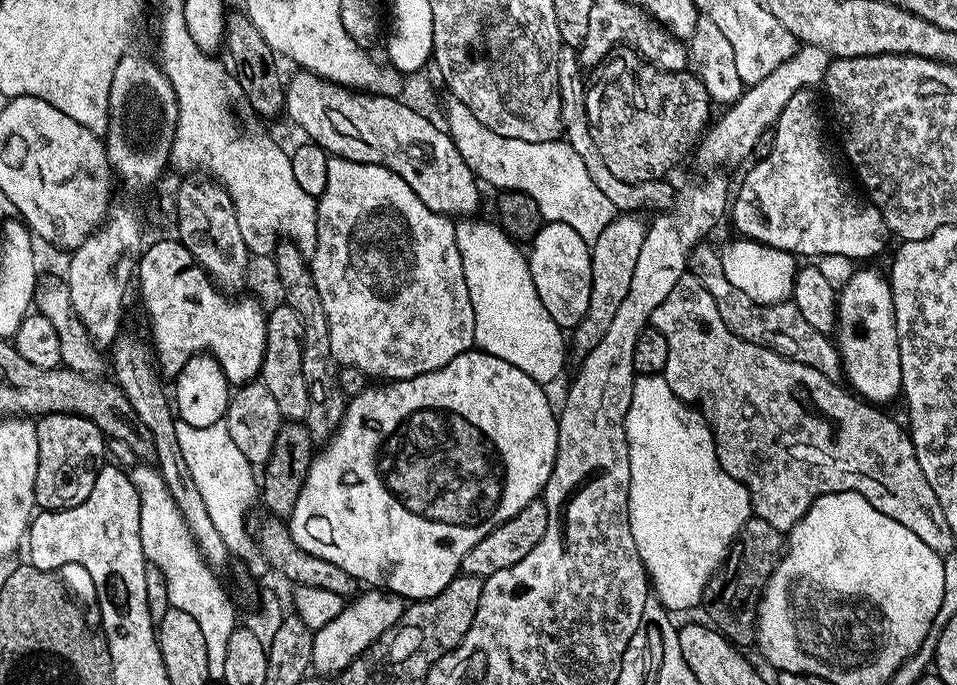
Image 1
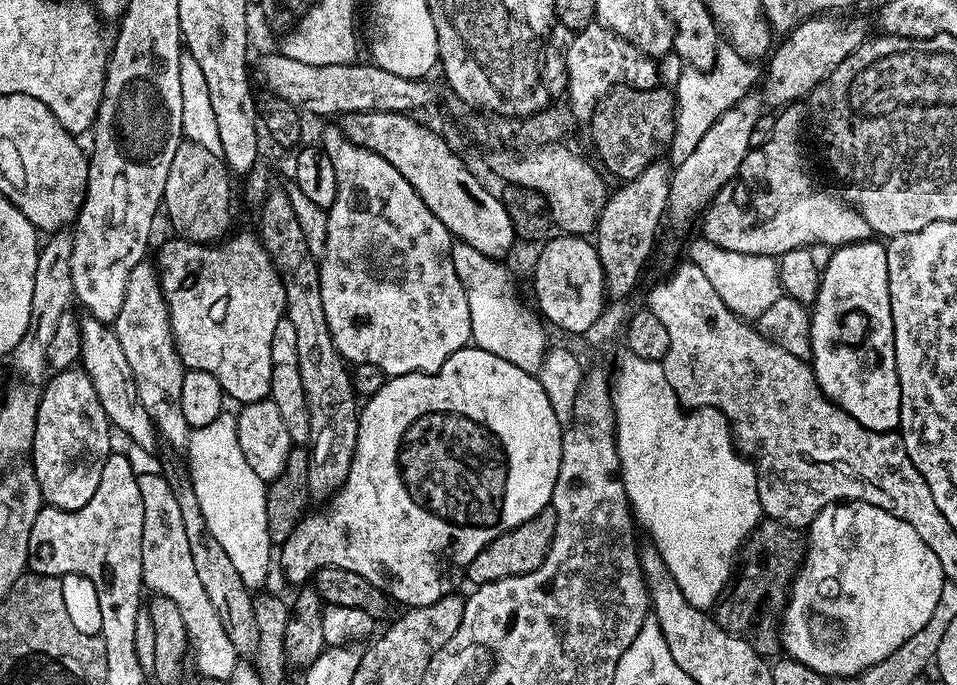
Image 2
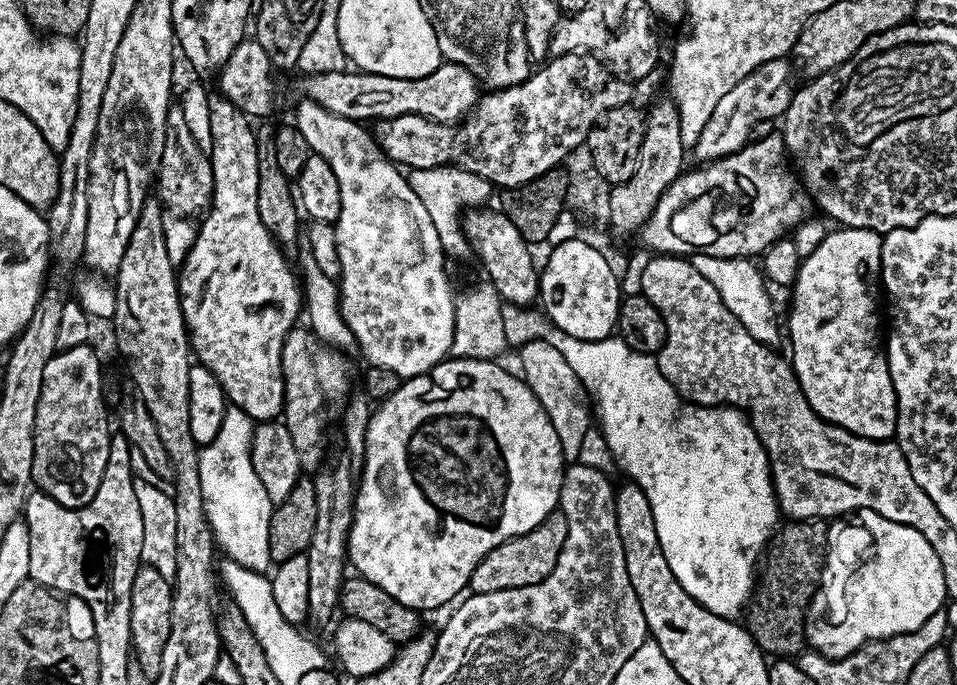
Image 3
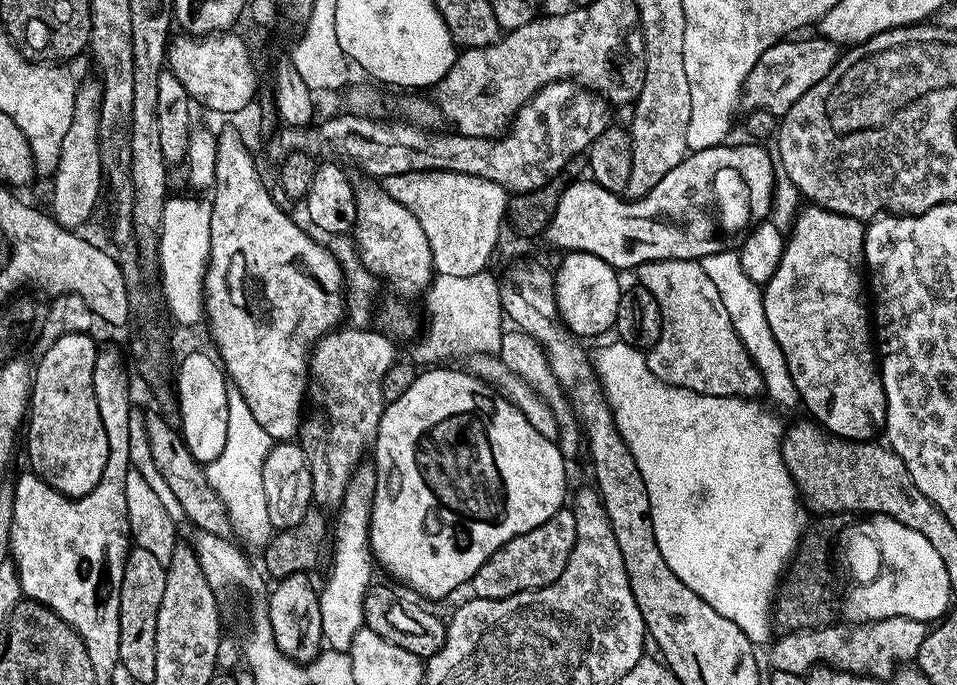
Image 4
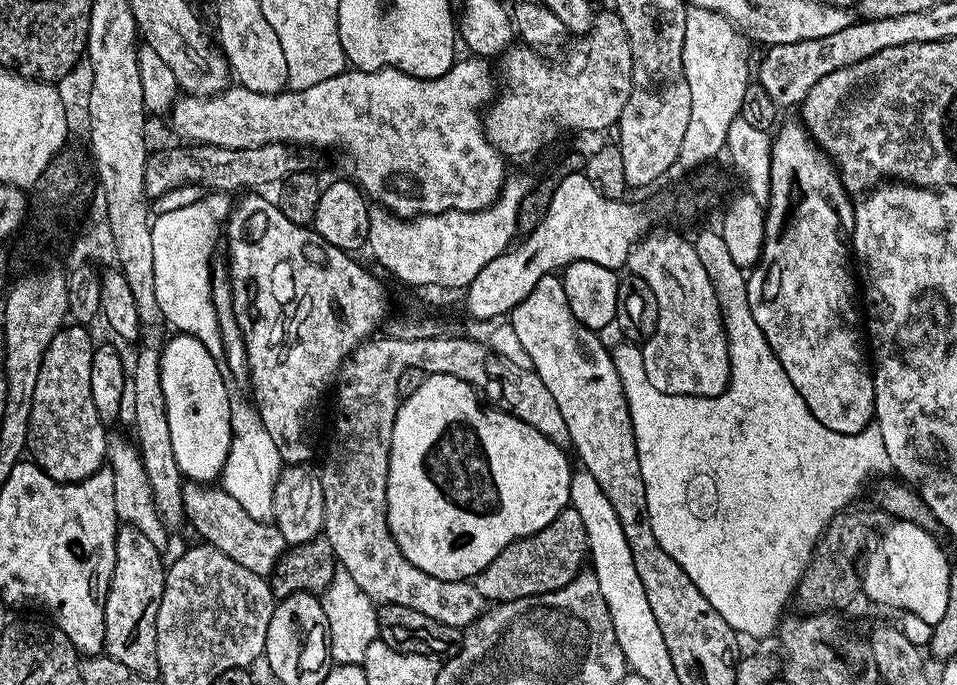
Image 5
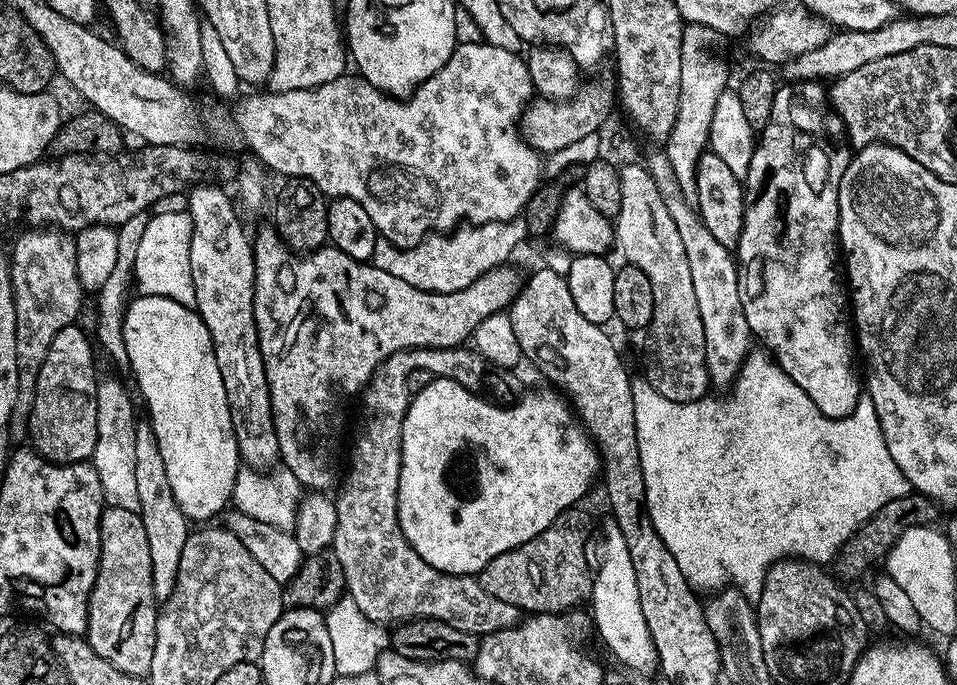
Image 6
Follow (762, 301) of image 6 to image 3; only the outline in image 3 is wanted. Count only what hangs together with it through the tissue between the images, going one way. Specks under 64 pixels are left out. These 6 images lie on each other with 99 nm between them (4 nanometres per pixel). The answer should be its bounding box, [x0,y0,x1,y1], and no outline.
[786,226,896,440]

